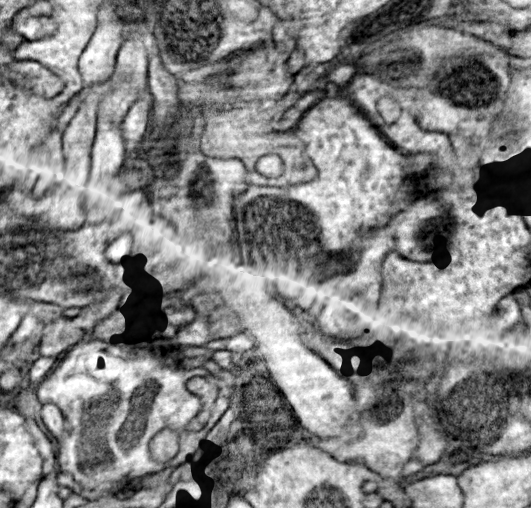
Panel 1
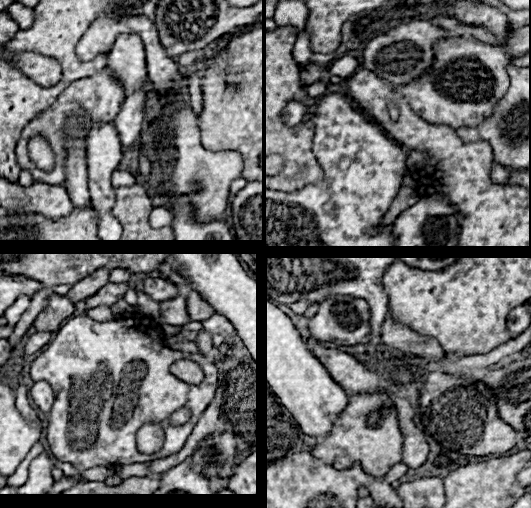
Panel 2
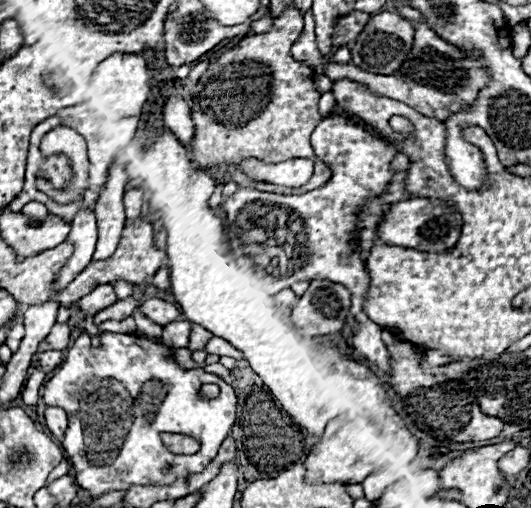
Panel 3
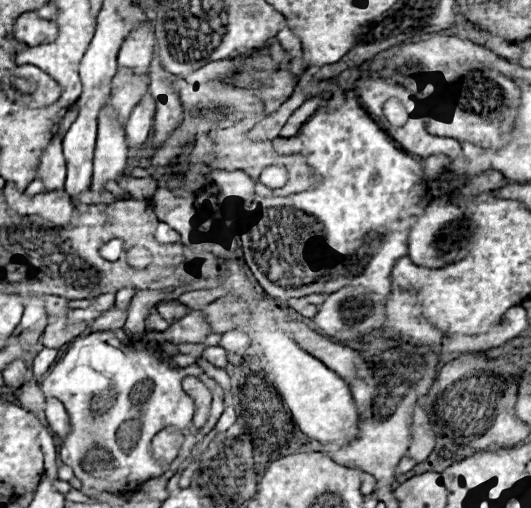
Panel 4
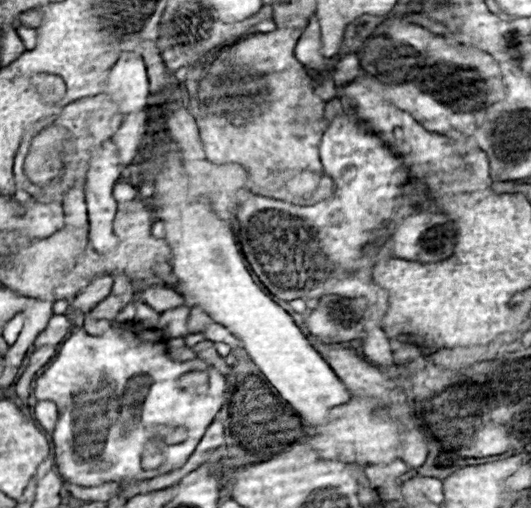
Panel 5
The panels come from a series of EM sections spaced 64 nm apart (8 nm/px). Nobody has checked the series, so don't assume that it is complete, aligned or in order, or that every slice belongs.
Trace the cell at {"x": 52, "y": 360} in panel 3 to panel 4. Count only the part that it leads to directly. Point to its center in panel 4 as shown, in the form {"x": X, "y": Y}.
{"x": 47, "y": 357}

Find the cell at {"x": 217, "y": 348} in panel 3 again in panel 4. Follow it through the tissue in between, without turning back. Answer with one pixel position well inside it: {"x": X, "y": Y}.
{"x": 237, "y": 341}

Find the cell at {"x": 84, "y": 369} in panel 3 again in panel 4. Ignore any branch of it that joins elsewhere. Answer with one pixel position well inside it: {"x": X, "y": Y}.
{"x": 109, "y": 390}

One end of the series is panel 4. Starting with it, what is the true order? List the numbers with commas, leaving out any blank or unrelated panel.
4, 1, 2, 5, 3

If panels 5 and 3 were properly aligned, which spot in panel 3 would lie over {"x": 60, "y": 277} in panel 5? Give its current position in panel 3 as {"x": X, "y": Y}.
{"x": 64, "y": 285}

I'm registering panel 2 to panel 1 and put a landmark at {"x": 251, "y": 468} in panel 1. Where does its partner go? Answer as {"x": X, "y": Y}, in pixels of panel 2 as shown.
{"x": 240, "y": 462}

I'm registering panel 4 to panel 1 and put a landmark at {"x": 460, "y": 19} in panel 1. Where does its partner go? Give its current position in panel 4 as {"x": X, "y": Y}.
{"x": 461, "y": 27}

